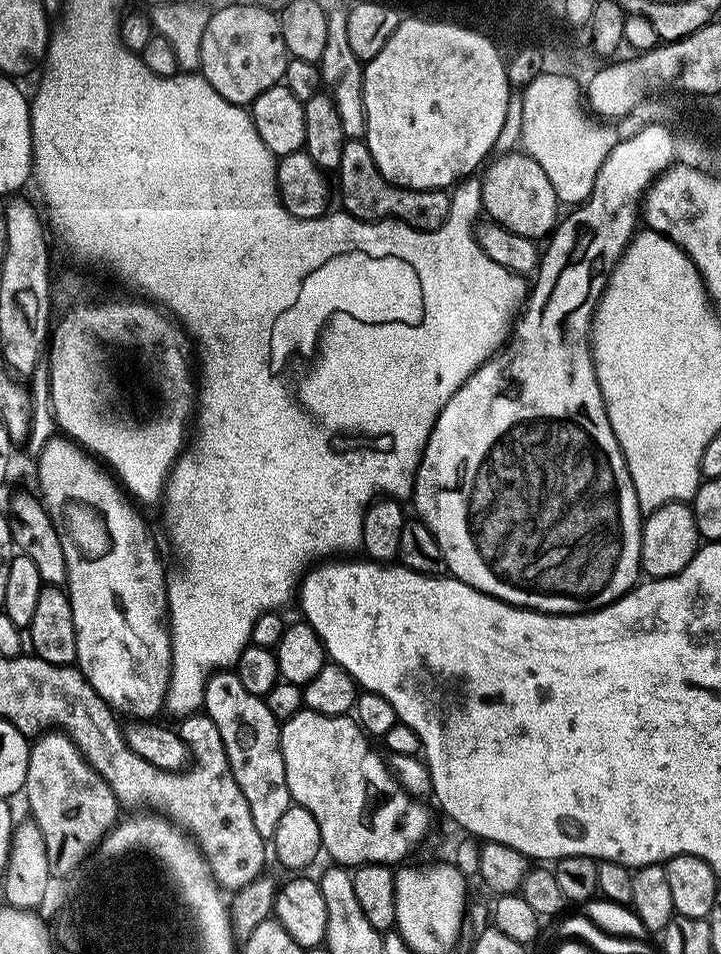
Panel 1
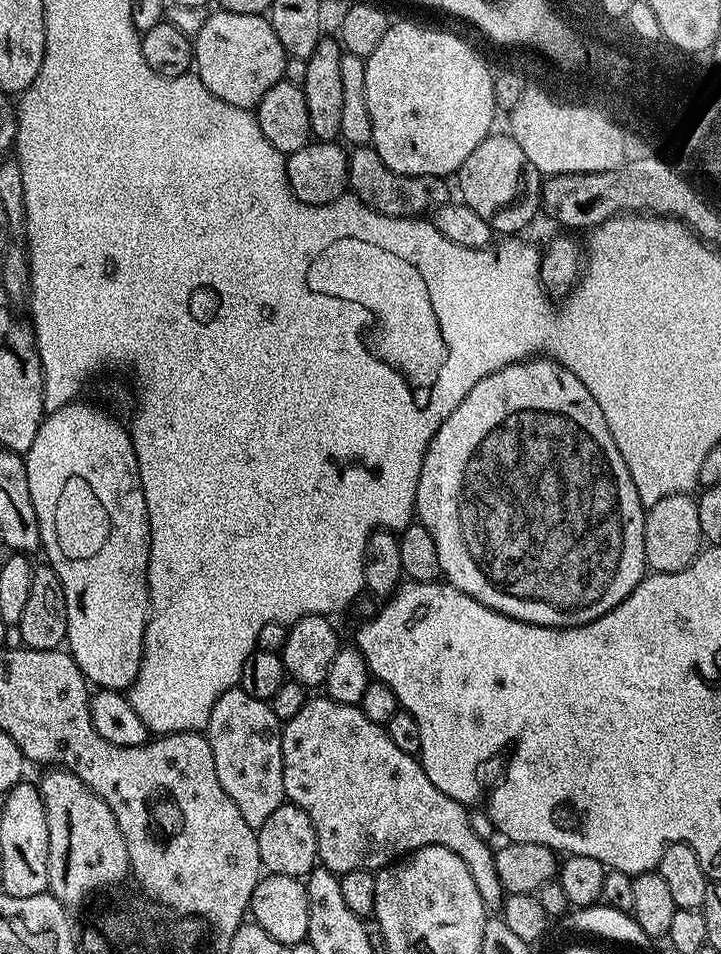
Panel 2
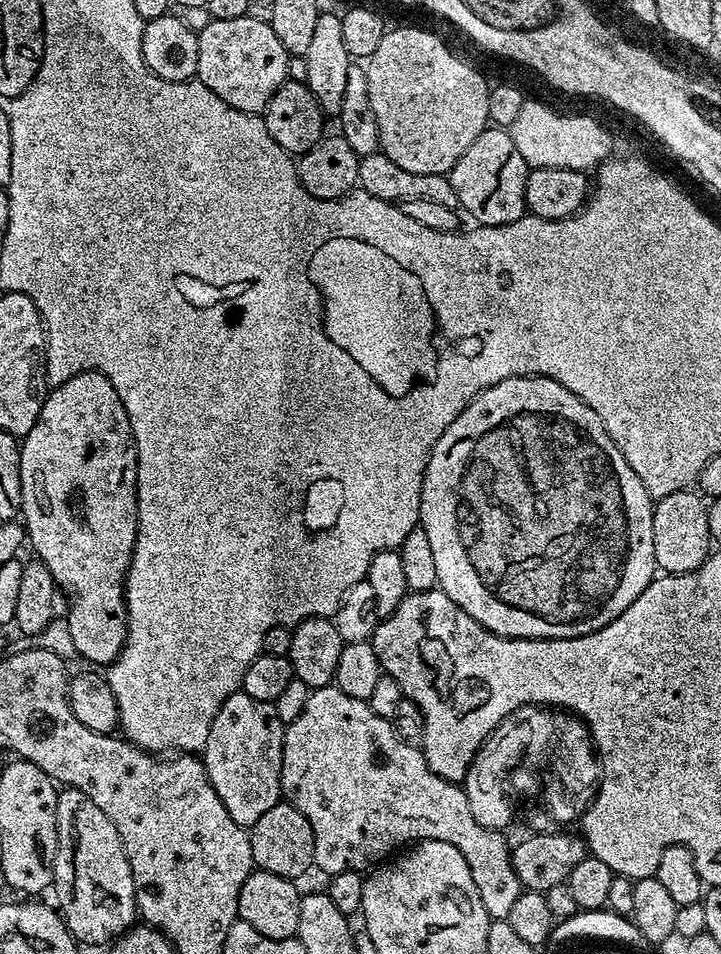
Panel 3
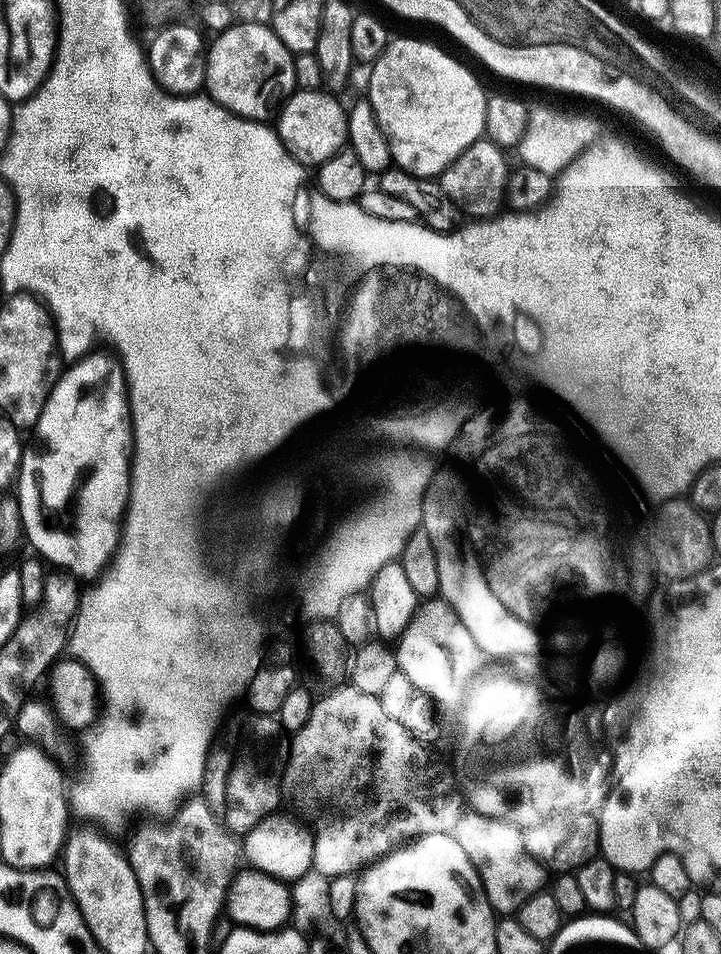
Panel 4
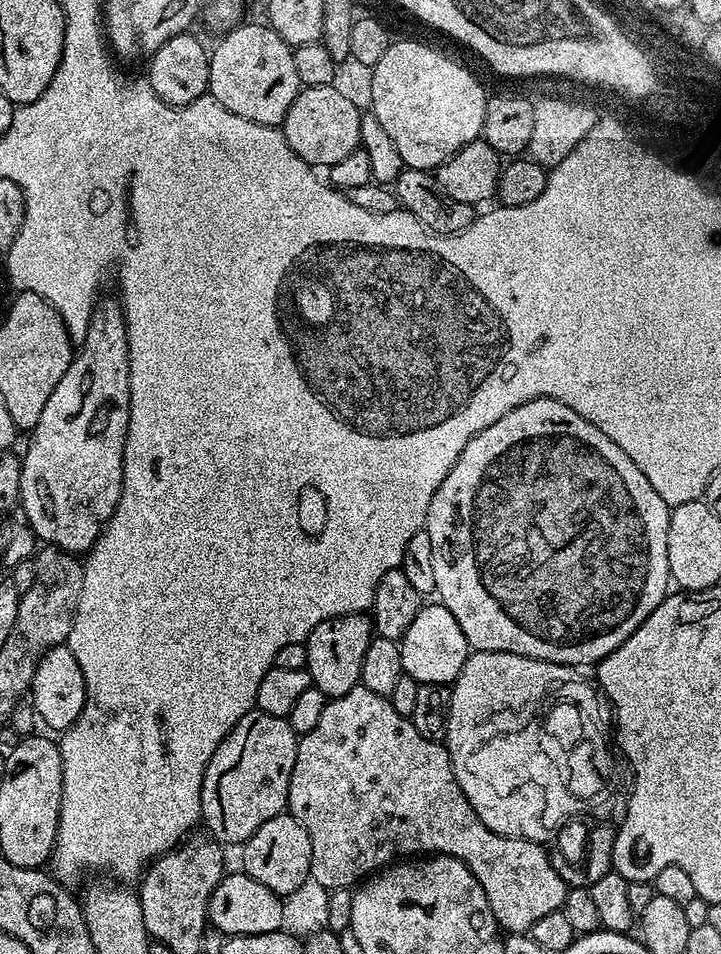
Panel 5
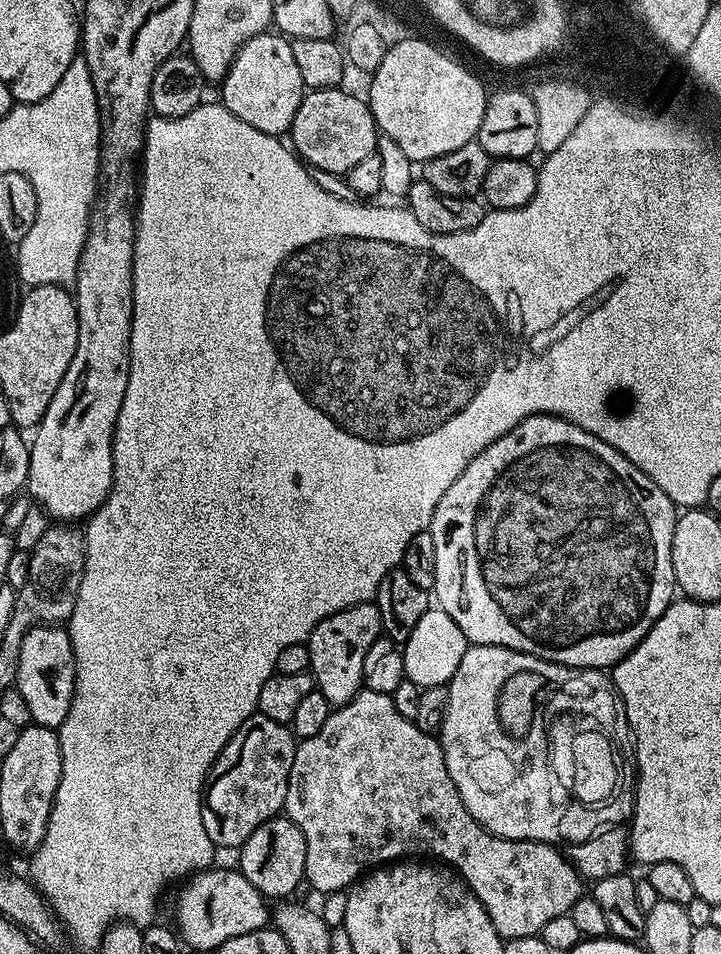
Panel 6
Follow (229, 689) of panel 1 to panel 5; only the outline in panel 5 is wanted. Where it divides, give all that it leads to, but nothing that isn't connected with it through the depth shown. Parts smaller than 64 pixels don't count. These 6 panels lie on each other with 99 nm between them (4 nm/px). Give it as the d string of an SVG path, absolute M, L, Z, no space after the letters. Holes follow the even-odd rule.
M259 710L247 712L229 731L228 737L216 748L216 753L204 771L204 781L200 787L200 814L202 824L209 828L211 839L221 845L243 845L250 839L254 830L262 826L262 822L270 822L270 818L281 815L288 807L288 787L290 774L294 770L296 732L288 725L283 716L266 714Z

